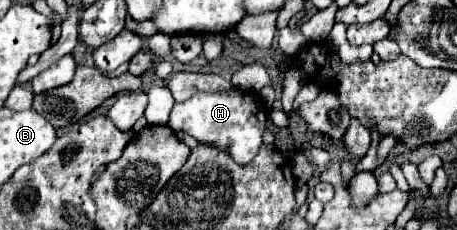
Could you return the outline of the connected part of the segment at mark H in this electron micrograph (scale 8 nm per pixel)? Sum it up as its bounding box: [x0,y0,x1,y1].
[169,89,267,165]

